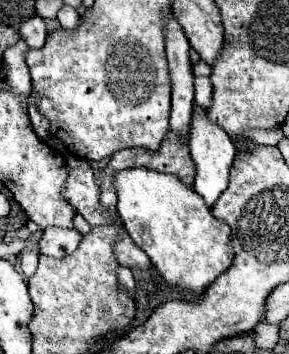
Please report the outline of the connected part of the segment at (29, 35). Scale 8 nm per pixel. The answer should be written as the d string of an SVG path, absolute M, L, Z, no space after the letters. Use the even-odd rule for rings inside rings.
M33 16L33 18L25 20L25 22L21 22L19 34L21 34L21 38L30 48L41 48L45 44L45 36L47 36L43 18L41 16Z

